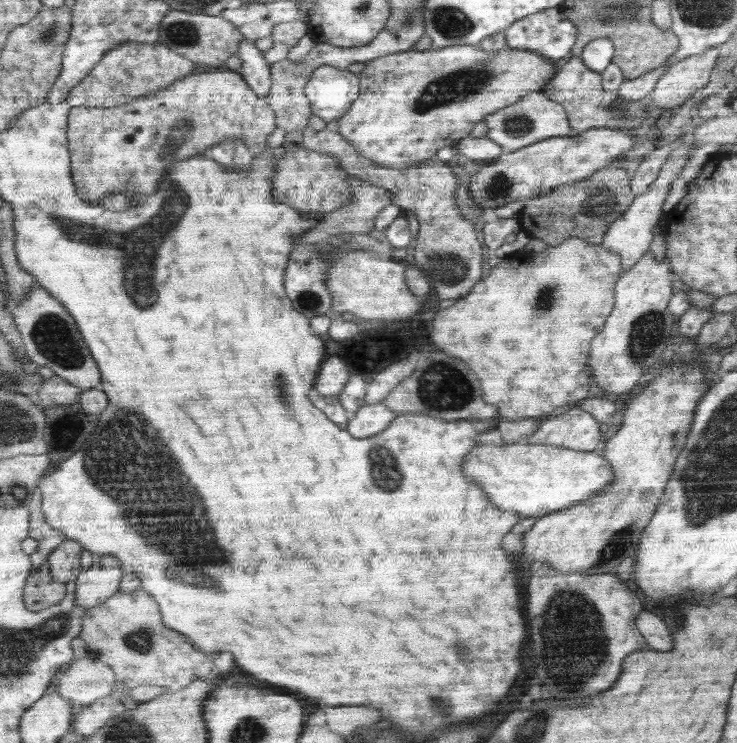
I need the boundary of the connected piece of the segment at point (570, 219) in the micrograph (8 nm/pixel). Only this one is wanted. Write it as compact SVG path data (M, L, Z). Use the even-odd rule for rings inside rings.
M606 167L582 181L556 186L547 194L528 199L515 219L520 222L521 230L548 243L548 248L572 237L588 239L592 245L601 244L610 226L633 204L634 194L628 182L630 178L623 169Z

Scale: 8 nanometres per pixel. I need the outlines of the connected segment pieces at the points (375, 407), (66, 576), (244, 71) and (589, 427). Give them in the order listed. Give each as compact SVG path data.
M383 402L365 404L356 411L344 428L353 438L369 438L381 434L397 416L398 414L386 408Z
M66 539L48 555L50 574L55 580L67 584L76 580L82 571L80 568L82 550L84 547L80 542L74 539Z
M242 39L238 45L238 56L242 60L240 74L249 86L264 98L267 98L272 86L270 66L266 62L262 51L256 47L254 41Z
M573 405L564 409L558 415L543 419L535 434L528 437L524 442L594 451L596 444L600 442L600 436L602 436L600 434L600 424L598 424L594 415L582 410L579 406Z

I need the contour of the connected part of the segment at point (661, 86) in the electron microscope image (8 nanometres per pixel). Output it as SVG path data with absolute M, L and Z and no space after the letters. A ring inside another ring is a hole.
M708 48L706 52L686 57L670 65L660 80L656 81L648 101L652 110L670 109L684 104L710 80L717 65L720 49Z

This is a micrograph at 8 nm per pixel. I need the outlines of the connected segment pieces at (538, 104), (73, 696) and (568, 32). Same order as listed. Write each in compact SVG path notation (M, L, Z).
M542 91L526 94L513 105L486 115L483 120L488 126L487 137L500 144L504 153L525 149L552 137L570 135L568 112L560 103L552 101Z
M89 655L86 659L74 659L65 666L54 678L49 692L56 690L72 706L82 708L112 694L115 684L118 681L114 672L105 663Z
M554 7L532 13L514 22L510 28L504 31L507 47L512 49L528 49L532 53L540 53L548 59L558 61L573 50L577 42L578 28L576 23L566 17L566 13L560 7Z

